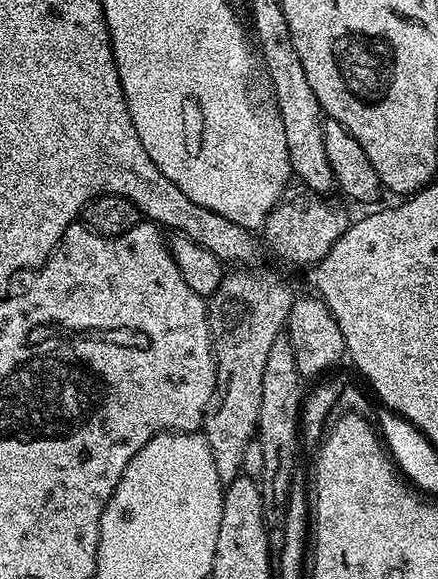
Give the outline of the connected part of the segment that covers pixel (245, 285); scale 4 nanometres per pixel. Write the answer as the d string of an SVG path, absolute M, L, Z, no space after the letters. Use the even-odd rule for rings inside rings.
M247 267L240 273L228 272L219 285L219 289L207 301L207 322L211 332L211 352L215 355L215 379L217 382L217 404L203 418L202 434L207 438L209 451L213 451L213 463L217 466L217 475L226 483L243 472L245 447L256 440L261 411L261 378L265 372L265 359L273 339L277 339L285 329L287 316L291 310L293 293L275 273L250 273Z

